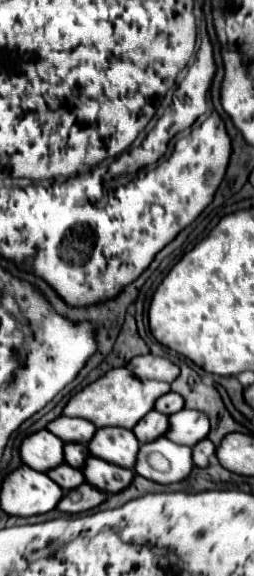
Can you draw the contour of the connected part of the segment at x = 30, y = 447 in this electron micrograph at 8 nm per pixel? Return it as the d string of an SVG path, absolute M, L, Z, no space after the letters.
M41 429L23 439L19 455L27 467L45 473L51 467L63 463L63 441L49 433L47 429Z

